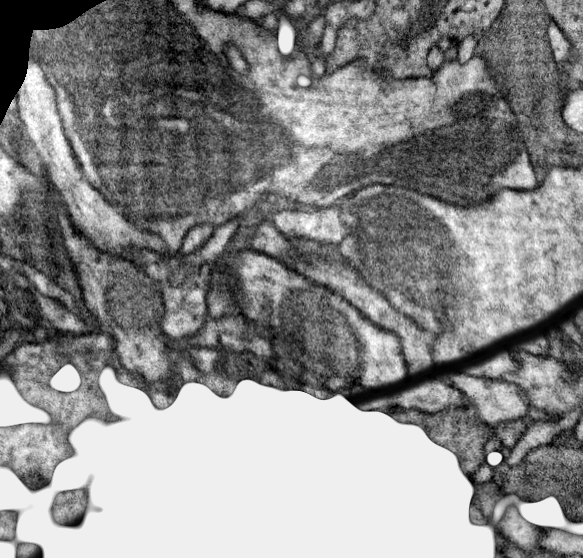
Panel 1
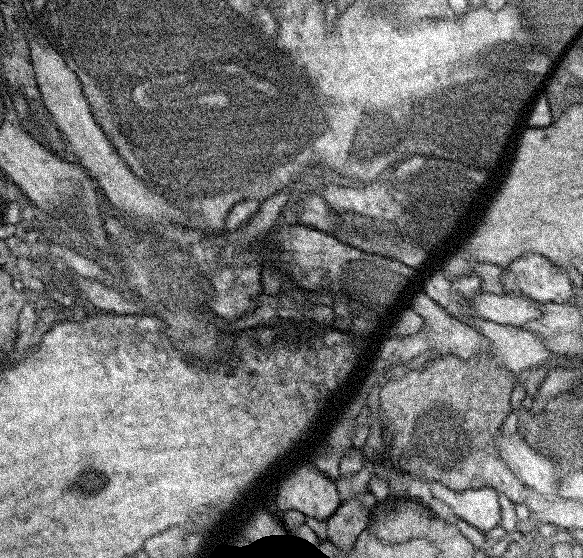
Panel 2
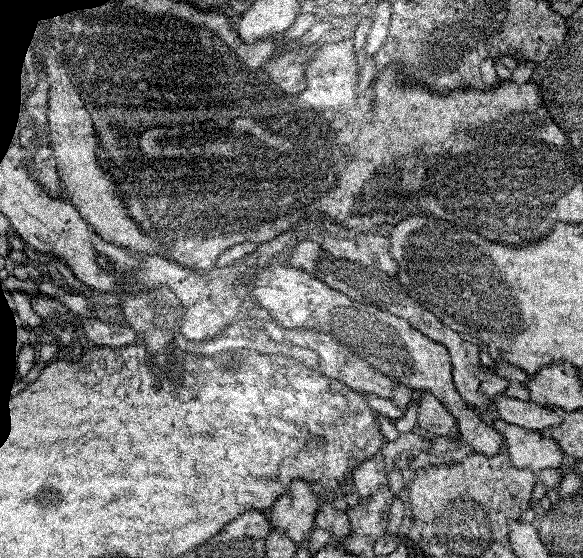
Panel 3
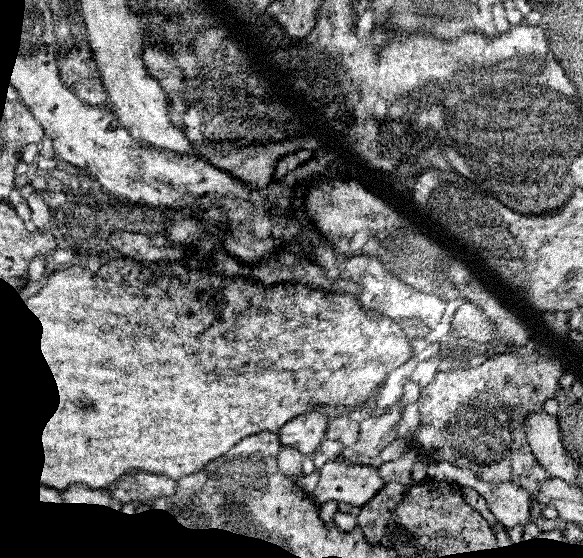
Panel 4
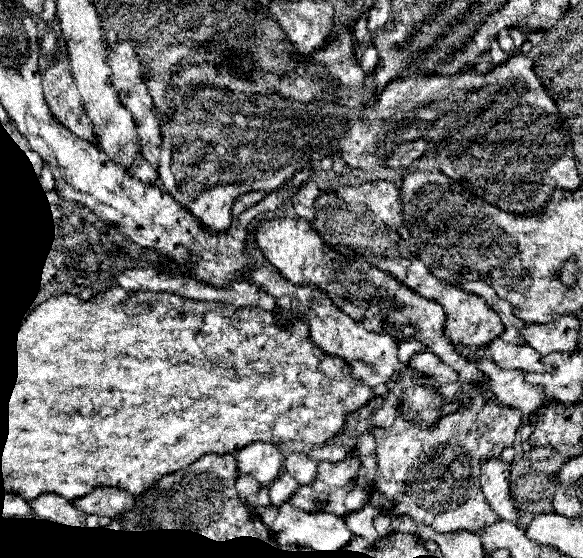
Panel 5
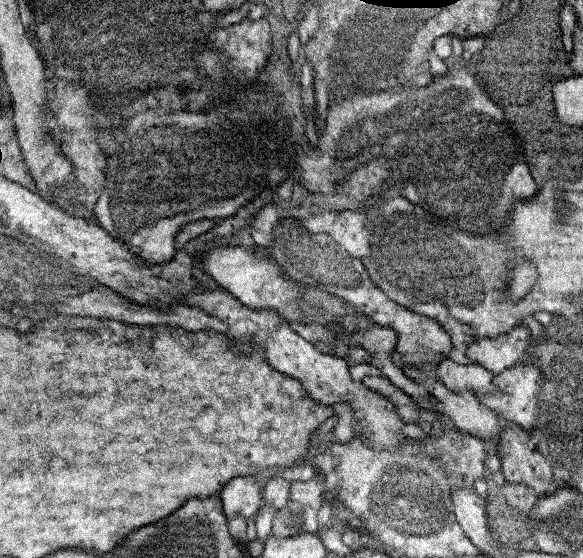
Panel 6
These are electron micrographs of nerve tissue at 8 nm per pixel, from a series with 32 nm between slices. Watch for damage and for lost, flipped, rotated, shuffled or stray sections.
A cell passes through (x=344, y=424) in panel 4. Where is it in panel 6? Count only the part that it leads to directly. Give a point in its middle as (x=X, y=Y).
(x=277, y=492)

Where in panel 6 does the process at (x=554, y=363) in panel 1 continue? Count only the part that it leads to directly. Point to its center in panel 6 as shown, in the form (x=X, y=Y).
(x=517, y=392)

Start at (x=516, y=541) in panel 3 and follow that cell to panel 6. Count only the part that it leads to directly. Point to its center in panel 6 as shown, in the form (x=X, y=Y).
(x=470, y=509)

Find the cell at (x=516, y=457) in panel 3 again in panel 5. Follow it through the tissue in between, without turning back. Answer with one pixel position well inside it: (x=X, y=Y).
(x=509, y=386)

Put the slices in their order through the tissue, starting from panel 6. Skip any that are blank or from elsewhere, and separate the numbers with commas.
6, 5, 4, 3, 2, 1

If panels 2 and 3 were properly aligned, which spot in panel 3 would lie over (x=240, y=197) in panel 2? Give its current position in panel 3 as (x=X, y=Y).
(x=241, y=239)

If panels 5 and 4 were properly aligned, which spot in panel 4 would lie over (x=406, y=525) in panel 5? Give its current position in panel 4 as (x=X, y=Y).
(x=444, y=473)

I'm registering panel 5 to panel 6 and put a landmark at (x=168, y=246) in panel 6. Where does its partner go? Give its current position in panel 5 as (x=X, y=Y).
(x=224, y=218)

